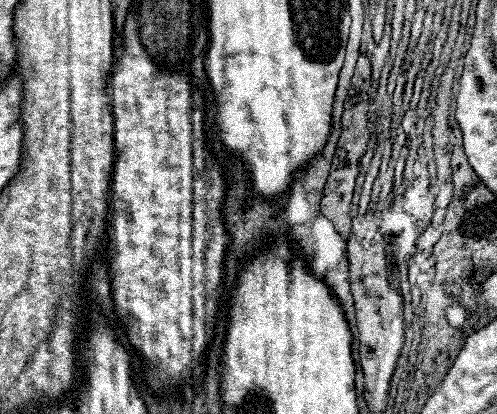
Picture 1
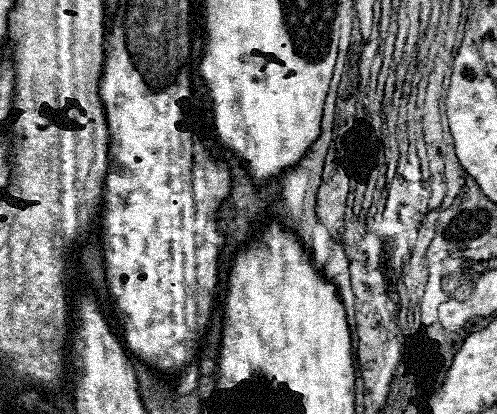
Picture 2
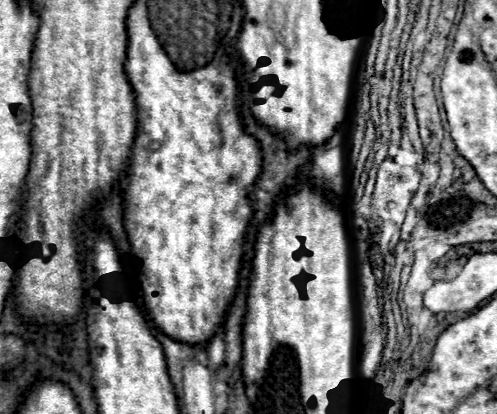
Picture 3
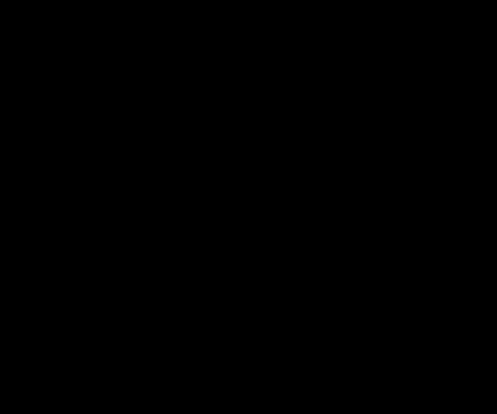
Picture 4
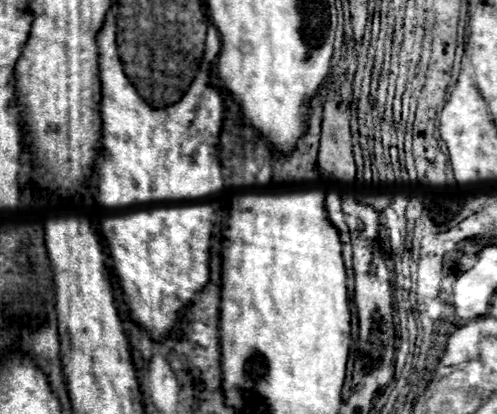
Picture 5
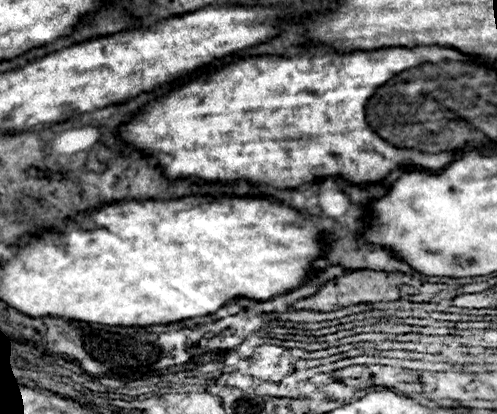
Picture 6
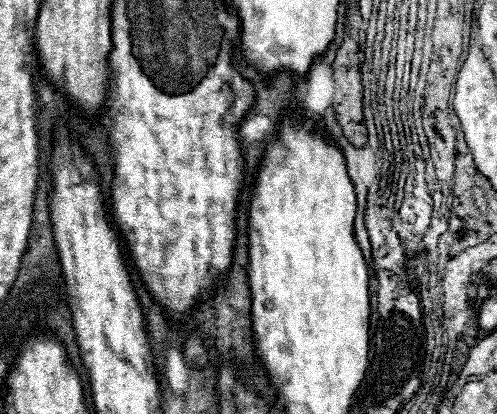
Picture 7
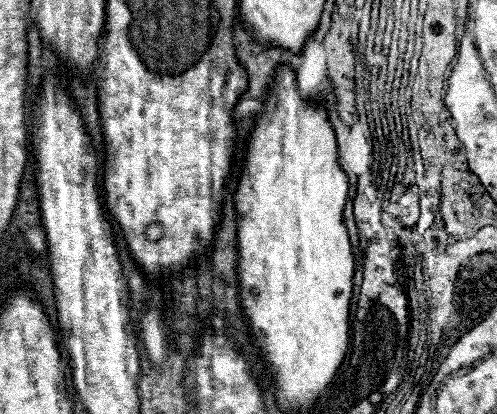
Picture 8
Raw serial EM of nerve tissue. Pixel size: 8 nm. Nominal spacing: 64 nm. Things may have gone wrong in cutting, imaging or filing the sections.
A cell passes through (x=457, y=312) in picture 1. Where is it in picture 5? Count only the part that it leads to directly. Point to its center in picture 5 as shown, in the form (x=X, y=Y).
(x=471, y=297)

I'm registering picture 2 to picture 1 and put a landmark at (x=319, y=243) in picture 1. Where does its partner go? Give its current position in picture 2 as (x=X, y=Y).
(x=315, y=247)

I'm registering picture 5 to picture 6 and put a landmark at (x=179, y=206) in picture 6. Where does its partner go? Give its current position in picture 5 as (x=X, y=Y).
(x=233, y=268)

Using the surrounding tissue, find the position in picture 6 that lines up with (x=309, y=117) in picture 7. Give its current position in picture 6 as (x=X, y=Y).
(x=353, y=249)

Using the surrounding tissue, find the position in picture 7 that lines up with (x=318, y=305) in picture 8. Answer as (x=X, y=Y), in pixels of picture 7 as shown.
(x=334, y=314)

